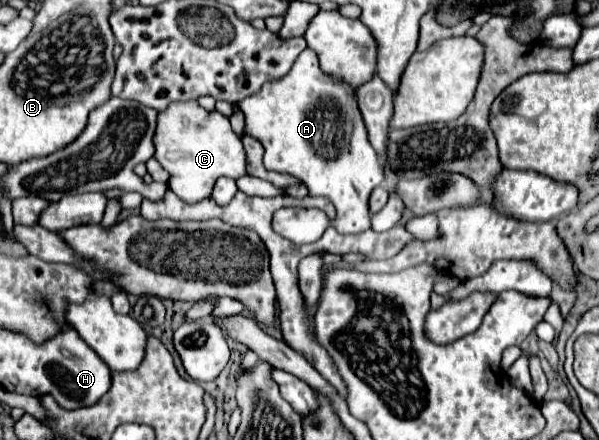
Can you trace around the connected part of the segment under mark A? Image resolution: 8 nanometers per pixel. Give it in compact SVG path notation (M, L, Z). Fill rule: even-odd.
M306 49L300 53L298 61L294 61L290 73L278 81L266 83L258 93L246 97L238 103L240 109L246 115L246 127L244 135L254 137L264 147L264 167L268 171L288 173L300 183L306 185L308 195L314 197L314 193L328 197L336 207L336 229L342 235L354 235L370 229L370 211L368 211L368 197L374 187L384 183L384 167L378 161L378 153L372 149L368 141L368 131L362 121L356 93L354 89L328 75L322 73L318 65L318 55L312 49Z

